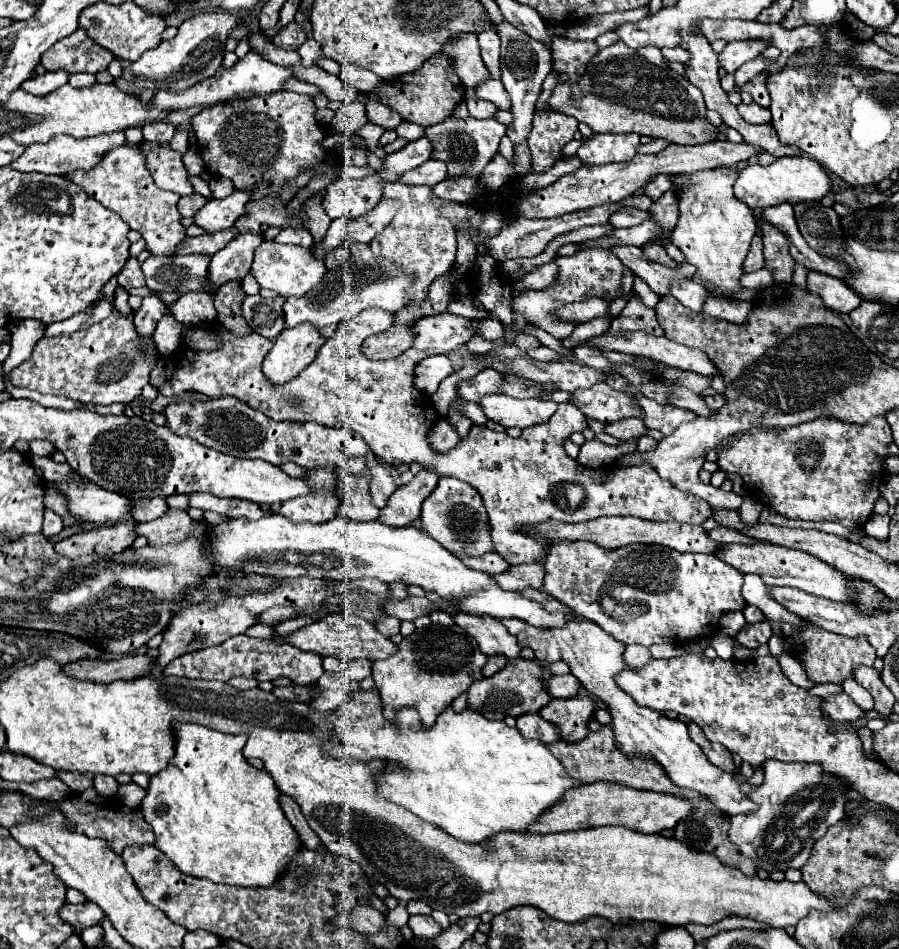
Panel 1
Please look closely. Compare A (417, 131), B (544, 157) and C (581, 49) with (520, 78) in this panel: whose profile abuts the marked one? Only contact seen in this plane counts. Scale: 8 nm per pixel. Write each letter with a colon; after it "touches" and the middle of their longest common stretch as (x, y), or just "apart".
A: apart
B: touches (531, 127)
C: touches (551, 60)

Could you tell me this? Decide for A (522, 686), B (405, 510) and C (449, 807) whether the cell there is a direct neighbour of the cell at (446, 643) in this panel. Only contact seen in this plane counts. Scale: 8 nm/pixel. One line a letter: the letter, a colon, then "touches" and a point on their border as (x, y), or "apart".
A: touches (474, 682)
B: apart
C: touches (407, 707)

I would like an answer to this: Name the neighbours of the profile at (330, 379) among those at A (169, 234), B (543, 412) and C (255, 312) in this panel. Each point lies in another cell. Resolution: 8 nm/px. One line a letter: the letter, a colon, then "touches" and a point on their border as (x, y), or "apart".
A: apart
B: touches (543, 421)
C: touches (264, 336)

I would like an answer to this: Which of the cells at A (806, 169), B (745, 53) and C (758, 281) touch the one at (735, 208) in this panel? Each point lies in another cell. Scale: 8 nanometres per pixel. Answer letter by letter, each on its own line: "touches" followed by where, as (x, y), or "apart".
A: touches (735, 195)
B: apart
C: touches (739, 280)

